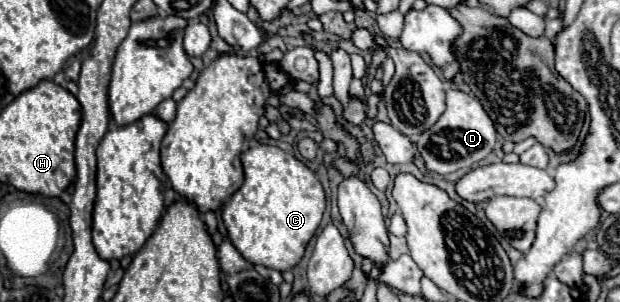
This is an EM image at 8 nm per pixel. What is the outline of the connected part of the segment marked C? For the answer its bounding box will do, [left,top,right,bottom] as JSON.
[221,144,325,270]

